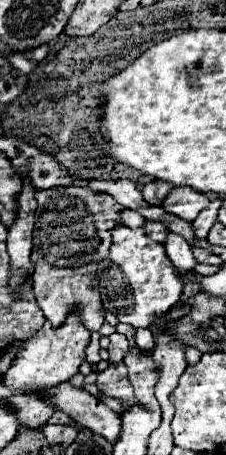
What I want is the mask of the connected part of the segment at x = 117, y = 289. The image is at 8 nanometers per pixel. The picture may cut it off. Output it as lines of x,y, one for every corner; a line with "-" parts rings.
119,225
115,229
113,245
105,269
97,273
103,307
113,313
121,323
129,323
135,329
153,325
155,317
167,313
179,299
183,291
183,281
177,269
171,265
161,243
151,241
143,229
129,229

